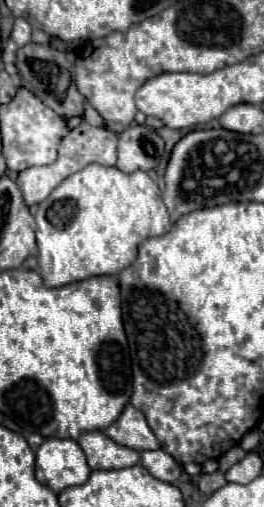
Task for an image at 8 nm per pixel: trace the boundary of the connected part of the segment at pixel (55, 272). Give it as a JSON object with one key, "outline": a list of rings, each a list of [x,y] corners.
{"outline":[[[87,165],[85,169],[67,177],[53,193],[39,203],[35,213],[37,247],[39,247],[39,275],[47,287],[63,287],[67,283],[83,281],[95,275],[117,275],[137,259],[137,247],[147,237],[157,237],[171,229],[171,219],[157,183],[145,173],[121,173],[117,167]]]}

